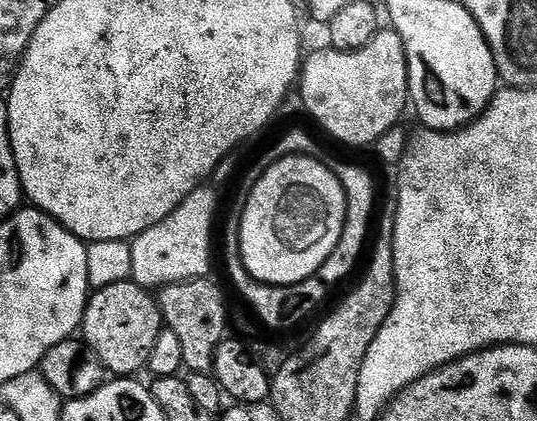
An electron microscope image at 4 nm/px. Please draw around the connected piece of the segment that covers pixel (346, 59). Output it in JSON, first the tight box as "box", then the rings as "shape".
{"box":[300,29,410,148],"shape":[[[380,29],[368,45],[359,51],[314,51],[305,56],[300,72],[300,91],[302,87],[302,103],[306,111],[331,135],[350,147],[369,148],[388,129],[399,126],[402,114],[408,111],[410,98],[410,78],[408,77],[408,61],[406,50],[400,37],[392,29]]]}

